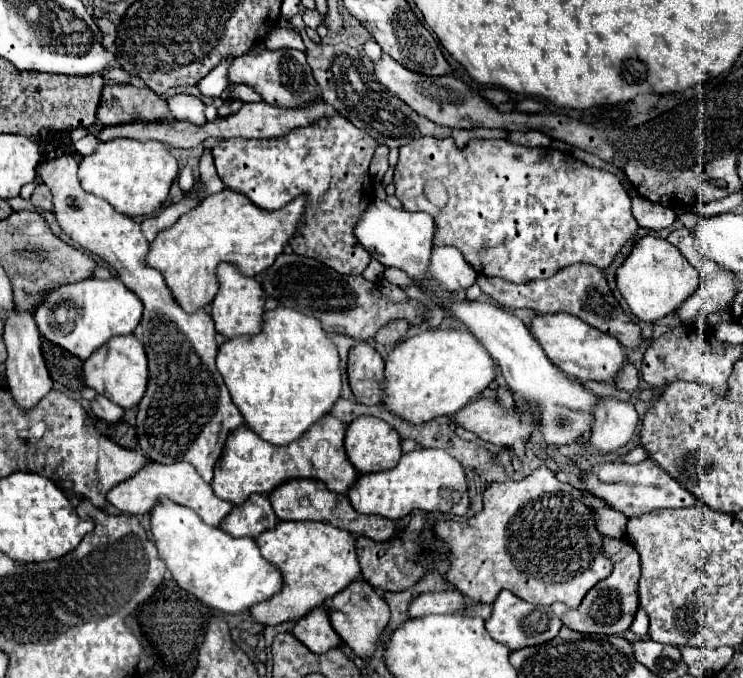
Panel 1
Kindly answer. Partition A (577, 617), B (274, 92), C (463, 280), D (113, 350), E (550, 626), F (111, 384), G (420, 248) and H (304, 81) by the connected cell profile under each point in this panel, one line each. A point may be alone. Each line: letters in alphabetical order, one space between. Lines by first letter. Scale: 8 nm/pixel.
A
B H
C
D F
E
G

